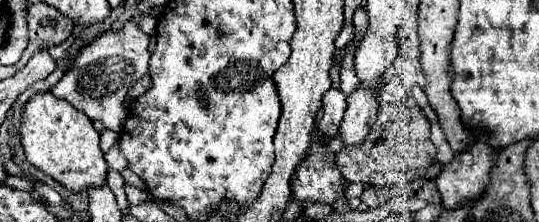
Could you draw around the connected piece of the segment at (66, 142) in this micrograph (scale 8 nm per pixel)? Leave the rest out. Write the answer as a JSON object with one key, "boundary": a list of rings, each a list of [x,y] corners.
{"boundary":[[[35,92],[27,104],[23,106],[23,118],[19,126],[19,136],[21,136],[21,146],[25,148],[27,160],[37,166],[41,172],[49,174],[57,182],[61,182],[67,190],[79,192],[87,186],[99,186],[107,178],[107,162],[101,154],[99,148],[99,134],[93,128],[91,118],[87,118],[83,112],[75,110],[69,102],[55,98],[51,92]]]}

